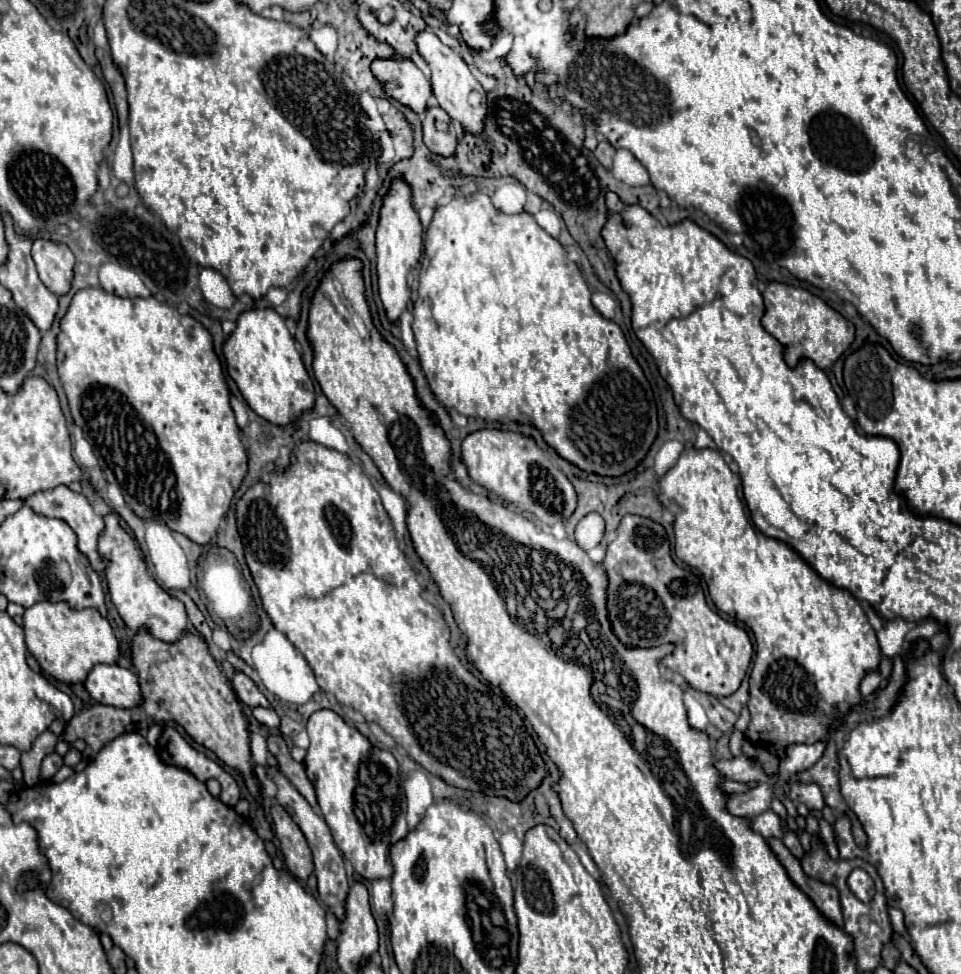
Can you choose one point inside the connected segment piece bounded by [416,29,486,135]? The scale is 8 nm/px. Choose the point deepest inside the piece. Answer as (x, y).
(457, 91)

